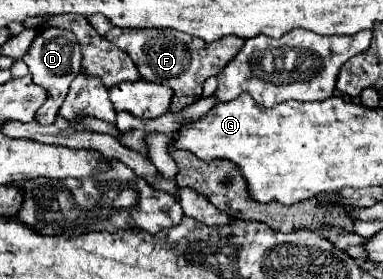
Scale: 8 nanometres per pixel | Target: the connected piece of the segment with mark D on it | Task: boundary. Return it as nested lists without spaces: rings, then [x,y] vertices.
[[[46,29],[46,31],[42,31],[42,35],[38,35],[32,41],[32,45],[26,51],[26,55],[22,57],[22,61],[30,67],[32,81],[48,91],[46,103],[36,111],[36,121],[40,125],[52,125],[54,119],[58,117],[58,111],[60,111],[60,107],[64,103],[64,97],[68,93],[68,87],[70,87],[72,79],[80,73],[80,61],[82,61],[80,43],[78,43],[78,39],[76,39],[76,35],[72,31]]]

